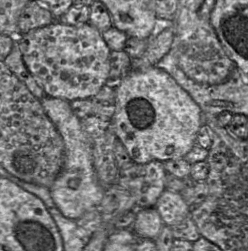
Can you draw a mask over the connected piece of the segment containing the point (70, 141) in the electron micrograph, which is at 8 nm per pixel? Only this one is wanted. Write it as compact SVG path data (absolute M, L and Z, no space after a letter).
M45 96L40 99L45 113L56 126L64 141L64 163L61 173L50 187L50 193L61 213L72 220L91 209L99 209L106 188L102 187L93 164L92 144L79 119L66 99Z

